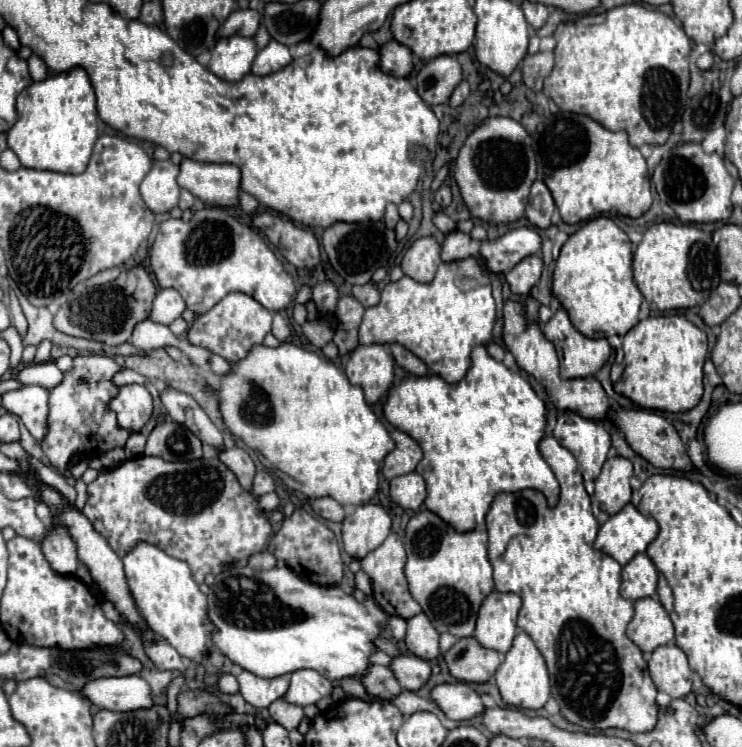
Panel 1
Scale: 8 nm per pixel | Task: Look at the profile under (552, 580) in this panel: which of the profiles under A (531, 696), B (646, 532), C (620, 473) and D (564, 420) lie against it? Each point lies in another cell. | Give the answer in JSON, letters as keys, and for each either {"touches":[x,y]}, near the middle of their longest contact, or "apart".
{"A":{"touches":[537,648]},"B":{"touches":[603,552]},"C":{"touches":[587,491]},"D":{"touches":[569,451]}}

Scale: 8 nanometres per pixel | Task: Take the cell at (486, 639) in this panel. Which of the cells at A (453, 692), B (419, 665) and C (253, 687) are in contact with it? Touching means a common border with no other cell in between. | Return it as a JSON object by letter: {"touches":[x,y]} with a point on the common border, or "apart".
{"A":"apart","B":"apart","C":"apart"}

